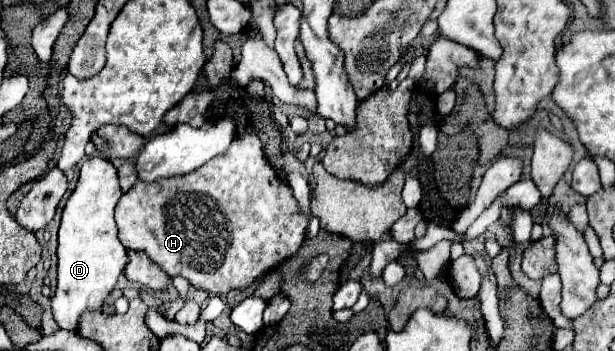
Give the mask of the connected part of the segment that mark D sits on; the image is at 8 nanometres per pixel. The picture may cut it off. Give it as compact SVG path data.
M91 156L83 162L77 188L63 208L59 226L59 276L55 296L51 298L51 308L57 324L63 330L77 330L83 312L103 310L107 298L119 282L119 276L125 270L125 264L129 262L129 248L121 244L115 222L115 204L121 194L117 168L113 162L101 156Z

